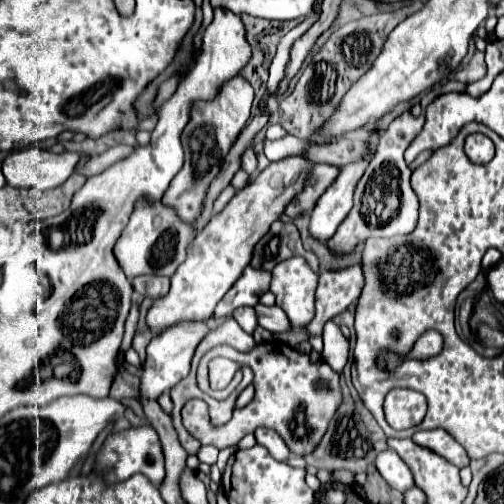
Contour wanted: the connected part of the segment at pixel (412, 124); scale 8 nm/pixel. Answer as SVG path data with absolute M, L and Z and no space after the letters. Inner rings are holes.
M405 111L401 113L381 135L377 155L369 163L369 169L361 177L357 189L355 189L355 205L345 217L345 221L339 225L335 235L329 239L329 247L335 253L349 253L359 241L365 241L367 237L393 237L397 233L411 233L417 225L417 209L419 201L409 185L411 171L403 159L405 149L409 143L419 135L425 123L425 116L414 117ZM405 205L405 213L399 213Z

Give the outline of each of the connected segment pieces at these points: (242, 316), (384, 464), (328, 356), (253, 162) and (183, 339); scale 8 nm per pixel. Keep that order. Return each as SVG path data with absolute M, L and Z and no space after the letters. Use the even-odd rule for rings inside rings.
M241 307L233 311L233 319L241 325L241 329L245 329L247 333L253 333L253 329L257 327L257 317L253 313L253 307Z
M385 449L383 453L379 453L375 467L381 473L381 477L397 491L405 491L415 485L409 467L405 465L405 461L401 461L401 457L393 449Z
M327 321L323 329L321 359L325 359L337 373L341 373L341 369L347 363L347 357L349 357L349 341L341 335L339 327L333 321Z
M245 149L243 157L241 157L241 169L247 171L249 175L257 175L257 159L255 159L255 153L253 149Z
M175 325L171 329L165 329L161 335L155 335L147 347L147 359L141 373L141 385L139 393L143 399L159 399L161 393L169 391L173 385L177 385L181 379L189 375L189 363L193 357L195 347L199 341L207 335L209 325Z

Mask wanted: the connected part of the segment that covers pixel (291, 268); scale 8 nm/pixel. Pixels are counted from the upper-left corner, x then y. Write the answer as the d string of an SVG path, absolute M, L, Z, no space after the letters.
M291 257L289 261L281 261L281 265L273 267L271 271L271 287L269 291L275 295L275 305L279 305L289 321L291 321L291 329L284 333L274 333L275 340L280 340L290 347L295 347L303 341L309 340L306 331L307 323L313 319L315 315L315 287L317 287L317 273L311 271L311 267L307 265L307 261L303 257Z

